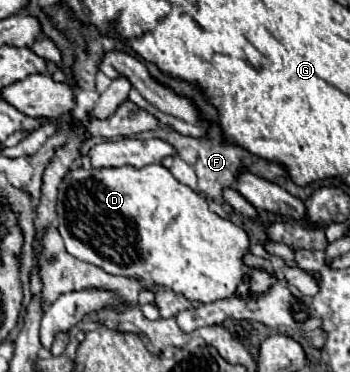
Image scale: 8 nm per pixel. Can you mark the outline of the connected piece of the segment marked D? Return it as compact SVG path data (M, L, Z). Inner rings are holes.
M148 165L144 169L76 167L68 171L58 187L58 231L66 243L66 251L76 259L92 263L112 275L152 281L190 301L212 303L216 299L230 299L236 295L236 287L246 275L252 283L252 297L262 295L276 281L270 273L244 265L242 255L250 245L244 229L212 213L208 201L200 197L198 191L182 185L164 165Z

